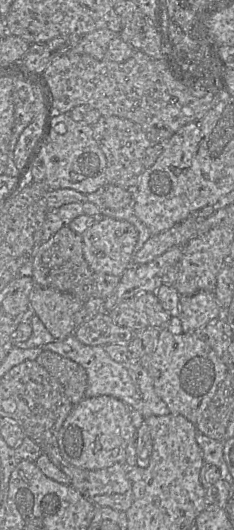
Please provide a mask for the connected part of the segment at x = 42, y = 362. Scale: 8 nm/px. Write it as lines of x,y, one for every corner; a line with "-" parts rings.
42,354
35,362
61,383
71,405
85,397
85,377
74,363
55,354

